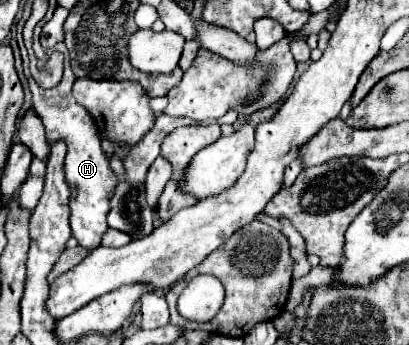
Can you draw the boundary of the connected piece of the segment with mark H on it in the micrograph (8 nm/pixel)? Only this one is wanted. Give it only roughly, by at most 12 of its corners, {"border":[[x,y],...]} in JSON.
{"border":[[64,66],[44,90],[24,72],[48,142],[68,144],[64,170],[72,236],[90,252],[102,244],[116,174],[96,122],[72,96]]}

